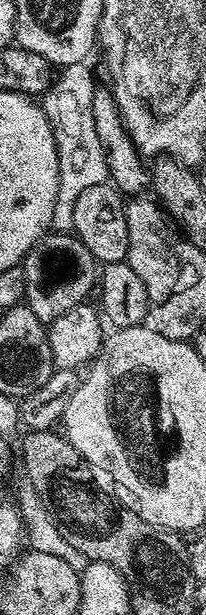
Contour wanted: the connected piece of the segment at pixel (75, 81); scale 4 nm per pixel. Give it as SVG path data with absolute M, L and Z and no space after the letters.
M87 61L62 66L54 80L41 94L41 108L52 131L59 172L59 192L55 199L54 220L60 221L63 224L60 226L63 227L70 226L73 203L77 195L88 187L102 185L108 180L107 160L97 139L97 131L91 115L91 96L97 89L91 83L89 66Z

